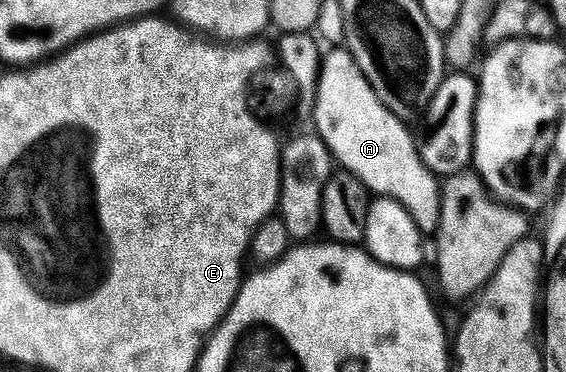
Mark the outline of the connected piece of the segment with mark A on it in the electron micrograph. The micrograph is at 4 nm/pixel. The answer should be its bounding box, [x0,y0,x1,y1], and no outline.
[312,46,440,234]

